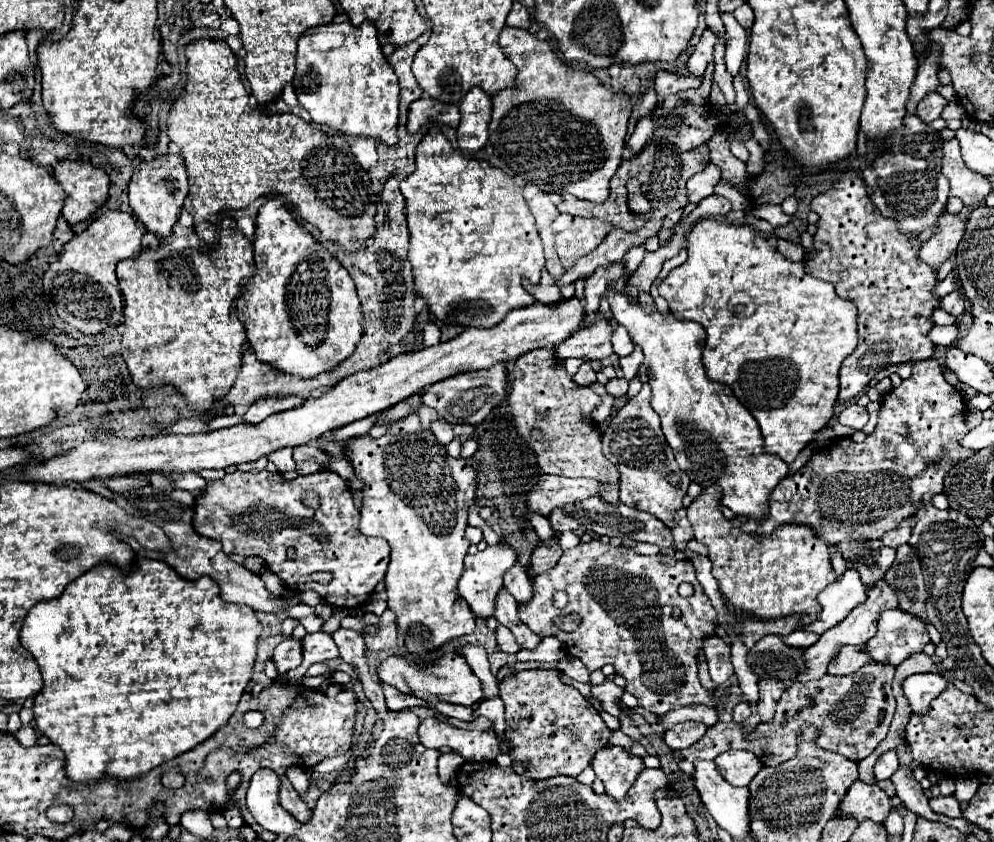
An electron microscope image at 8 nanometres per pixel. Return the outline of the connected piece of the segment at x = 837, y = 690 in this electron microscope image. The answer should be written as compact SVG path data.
M867 663L857 673L847 677L825 675L817 681L793 683L779 699L771 723L759 723L755 729L743 733L743 727L739 727L739 723L719 721L715 727L709 727L703 739L699 739L699 743L695 743L691 749L675 751L675 761L681 771L693 775L695 759L715 759L729 749L745 749L755 753L763 765L775 767L795 757L797 735L801 731L801 725L805 723L813 723L821 729L821 735L817 739L819 747L839 753L845 759L861 761L875 751L875 747L885 739L889 731L889 723L895 713L895 697L891 693L893 675L895 667Z

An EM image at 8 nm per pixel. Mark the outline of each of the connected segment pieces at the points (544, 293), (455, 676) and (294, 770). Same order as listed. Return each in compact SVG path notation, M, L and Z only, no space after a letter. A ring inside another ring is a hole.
M547 271L541 273L541 281L537 285L529 287L529 293L543 305L555 305L561 301L561 291L555 285L555 279Z
M457 653L441 655L431 665L421 665L421 667L417 663L405 659L405 657L391 655L385 661L381 661L381 665L377 667L377 677L379 677L379 681L399 689L401 693L415 695L415 697L425 699L425 701L435 701L437 699L437 701L447 701L447 703L457 703L457 705L471 707L473 703L477 703L481 699L481 681L469 669L465 659Z
M293 766L289 768L286 775L289 781L293 783L293 787L297 789L299 795L303 795L303 793L307 791L307 787L309 787L309 783L311 783L311 775L309 775L309 773L305 773L303 769L299 769L297 766Z

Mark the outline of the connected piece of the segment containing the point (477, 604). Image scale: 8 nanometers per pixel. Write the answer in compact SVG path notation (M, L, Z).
M507 543L489 545L485 551L465 557L465 571L459 579L459 595L469 603L471 611L475 615L487 619L495 613L495 597L497 597L499 589L503 587L503 575L509 567L515 565L515 561L517 561L517 555Z

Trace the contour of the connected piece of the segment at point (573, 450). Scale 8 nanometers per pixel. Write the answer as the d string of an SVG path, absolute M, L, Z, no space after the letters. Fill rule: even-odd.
M533 349L515 361L509 407L517 433L523 437L525 444L537 453L539 469L549 475L595 479L603 483L601 497L609 503L615 503L619 501L619 471L601 451L599 429L583 421L583 417L589 417L599 403L601 397L593 393L593 389L577 387L571 381L571 375L565 371L565 367L557 365L553 351ZM541 411L545 411L545 415L539 415ZM533 429L539 429L543 433L543 437L535 439L535 442L528 439L531 438Z

